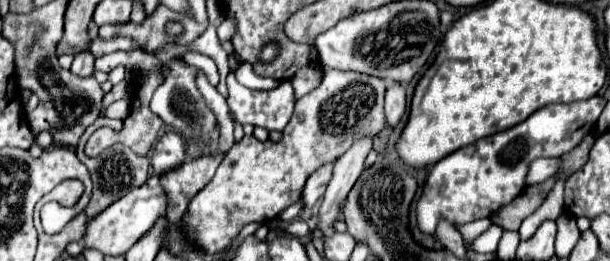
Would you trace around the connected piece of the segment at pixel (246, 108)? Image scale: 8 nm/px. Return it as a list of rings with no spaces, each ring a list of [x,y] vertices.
[[[229,72],[227,76],[227,104],[229,104],[229,110],[233,114],[233,122],[235,124],[253,124],[253,126],[261,126],[265,130],[277,130],[277,132],[283,132],[283,128],[287,126],[287,122],[291,120],[293,112],[295,112],[295,92],[293,92],[293,86],[291,82],[281,82],[275,90],[249,90],[245,86],[241,86],[233,72]]]

